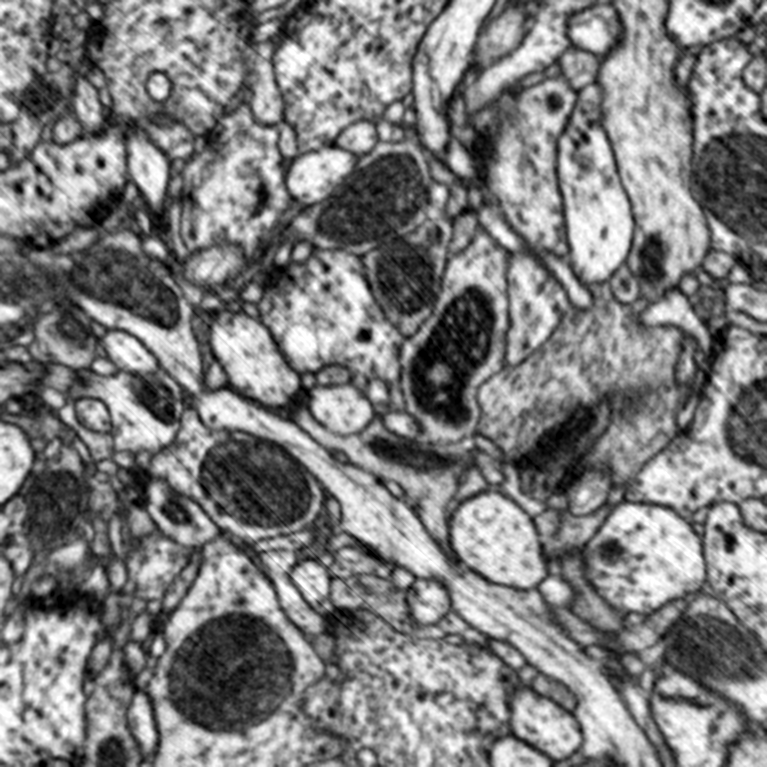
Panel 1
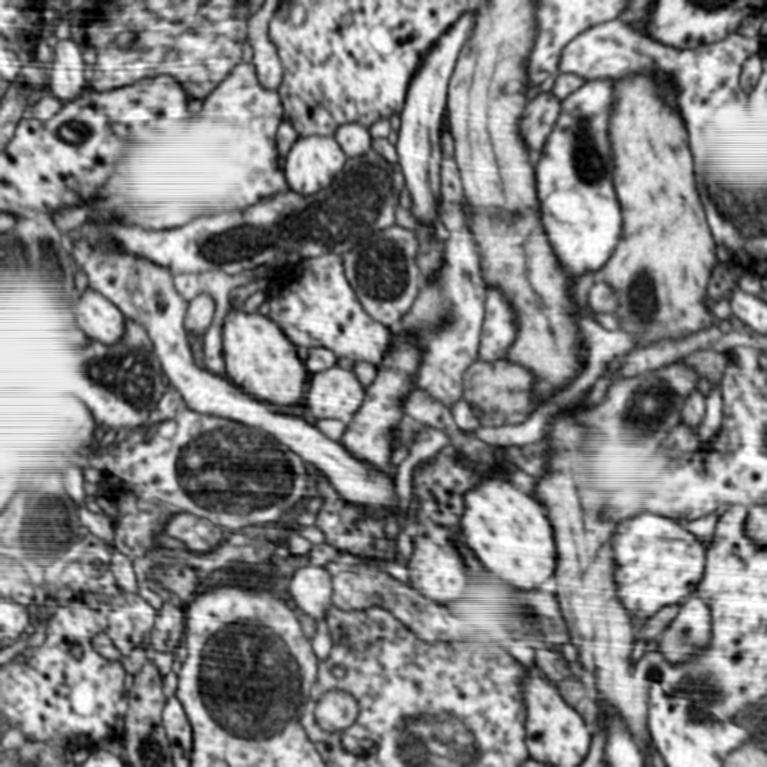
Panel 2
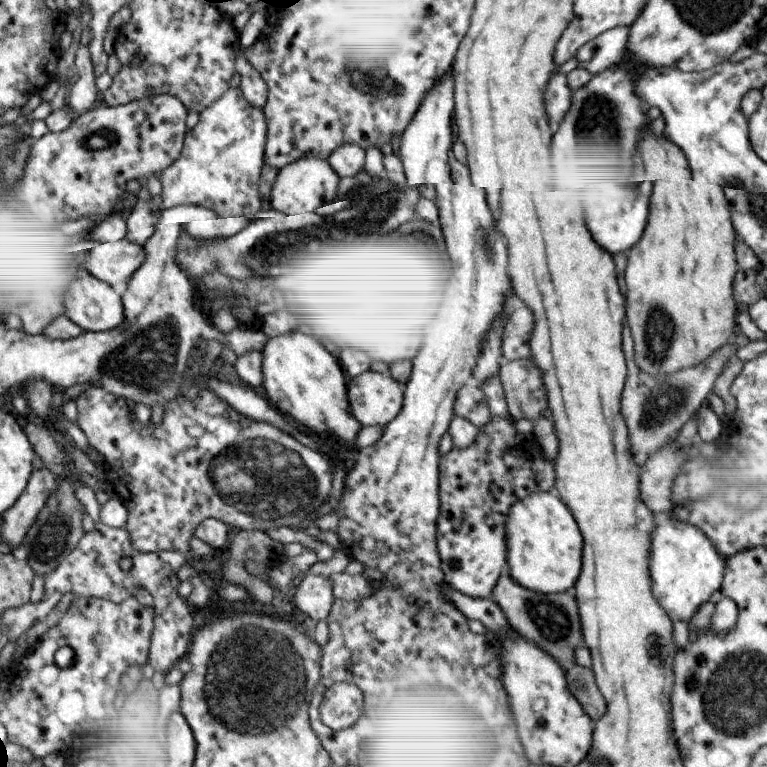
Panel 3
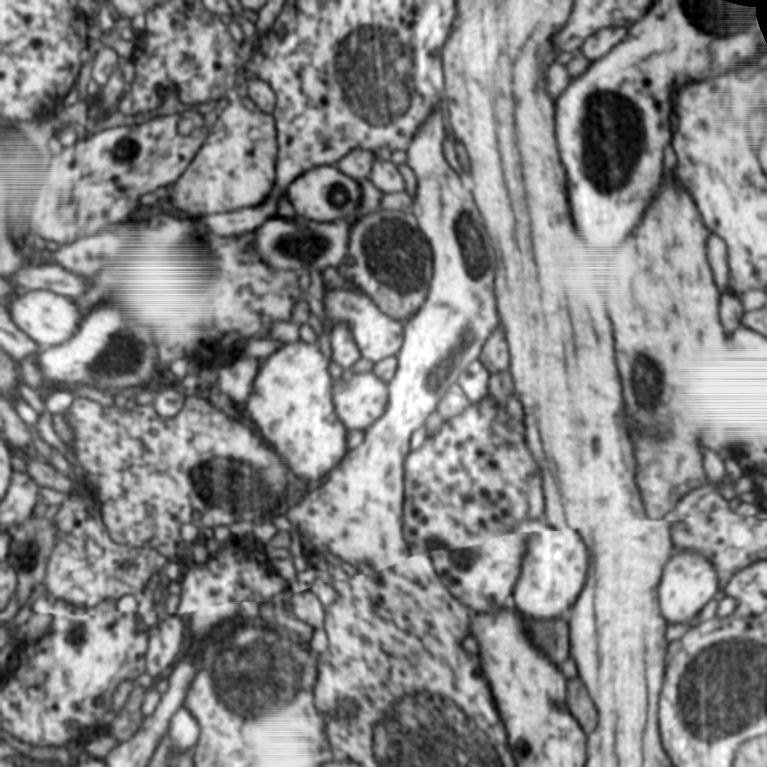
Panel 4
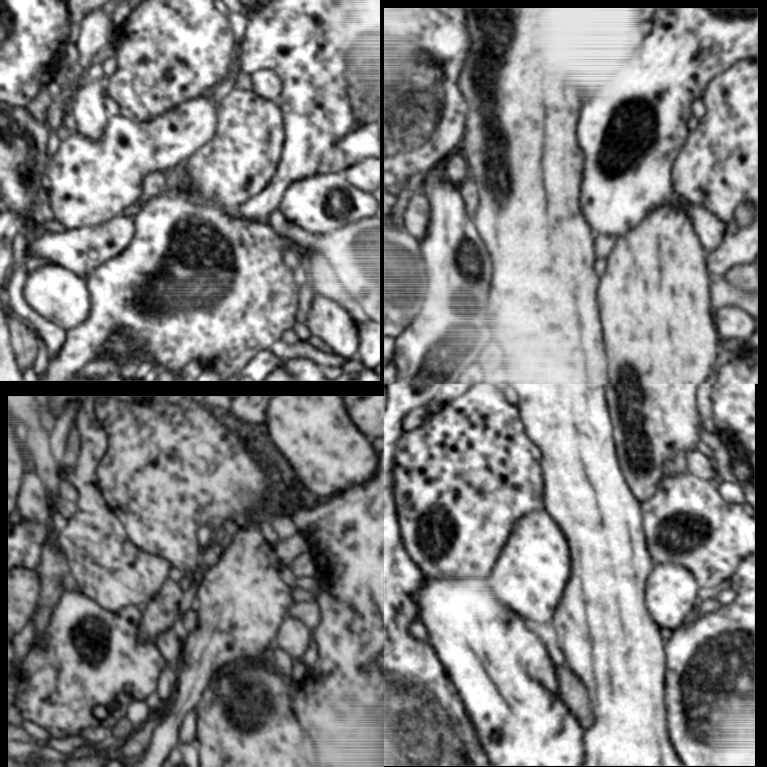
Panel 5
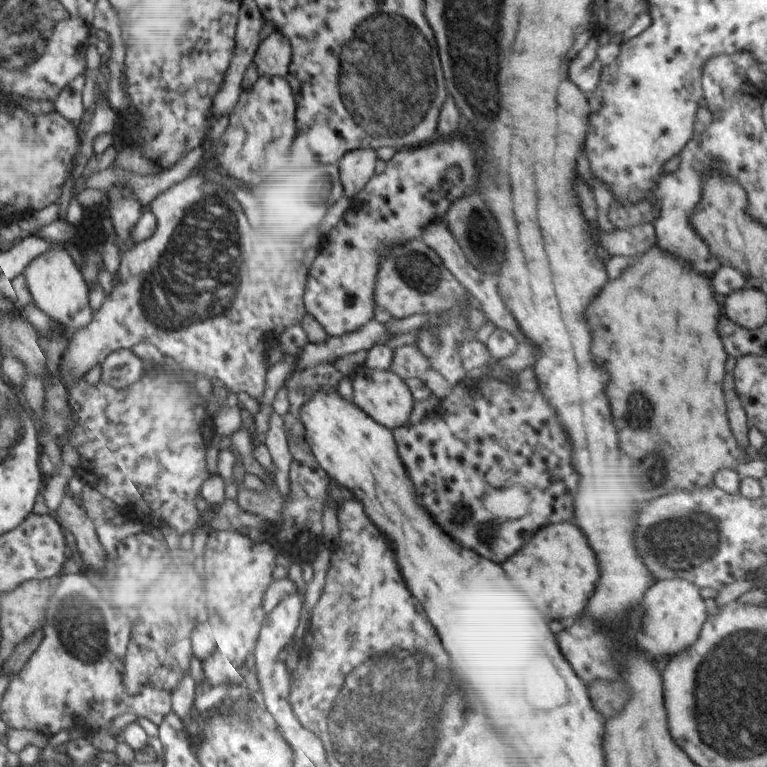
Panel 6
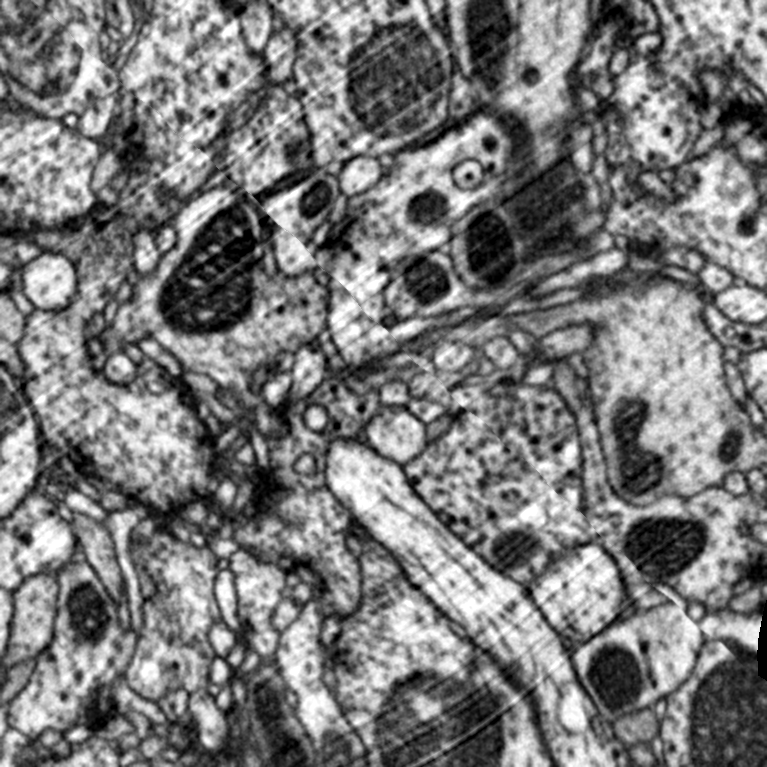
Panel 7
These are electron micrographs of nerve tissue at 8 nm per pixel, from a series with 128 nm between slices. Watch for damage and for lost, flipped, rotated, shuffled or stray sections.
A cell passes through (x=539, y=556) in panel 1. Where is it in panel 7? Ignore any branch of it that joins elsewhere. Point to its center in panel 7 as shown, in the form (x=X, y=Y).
(x=583, y=593)

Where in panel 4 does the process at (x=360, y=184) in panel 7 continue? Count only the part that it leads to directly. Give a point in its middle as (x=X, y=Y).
(x=358, y=165)

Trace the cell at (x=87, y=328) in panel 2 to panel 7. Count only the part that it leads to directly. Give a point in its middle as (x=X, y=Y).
(x=51, y=281)

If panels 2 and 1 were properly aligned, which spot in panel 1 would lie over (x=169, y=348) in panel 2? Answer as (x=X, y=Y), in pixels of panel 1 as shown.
(x=182, y=362)

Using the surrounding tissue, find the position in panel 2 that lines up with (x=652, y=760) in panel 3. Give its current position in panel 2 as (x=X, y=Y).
(x=641, y=763)

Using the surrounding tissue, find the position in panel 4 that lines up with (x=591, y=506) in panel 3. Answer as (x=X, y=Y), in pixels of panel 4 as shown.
(x=573, y=520)

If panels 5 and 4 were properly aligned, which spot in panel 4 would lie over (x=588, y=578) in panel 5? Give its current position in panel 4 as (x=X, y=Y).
(x=609, y=588)

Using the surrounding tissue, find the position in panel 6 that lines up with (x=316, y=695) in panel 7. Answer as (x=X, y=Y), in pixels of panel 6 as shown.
(x=288, y=696)

